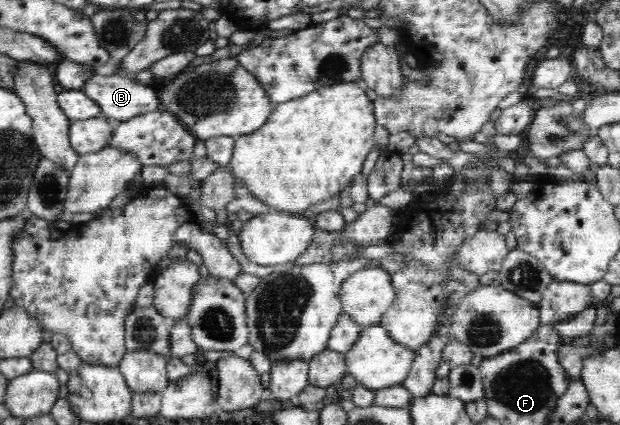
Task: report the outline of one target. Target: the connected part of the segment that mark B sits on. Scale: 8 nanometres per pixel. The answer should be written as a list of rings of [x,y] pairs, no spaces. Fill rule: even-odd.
[[[97,73],[83,87],[83,90],[99,106],[100,116],[112,122],[129,121],[133,117],[147,115],[147,113],[153,113],[162,108],[159,95],[151,84],[143,84],[134,77],[121,76],[119,73],[111,76],[102,76],[101,73]]]

